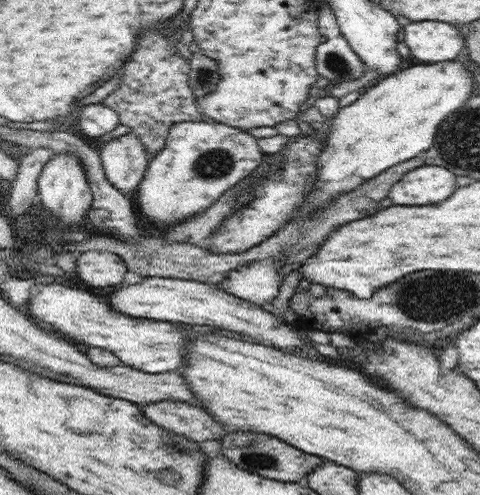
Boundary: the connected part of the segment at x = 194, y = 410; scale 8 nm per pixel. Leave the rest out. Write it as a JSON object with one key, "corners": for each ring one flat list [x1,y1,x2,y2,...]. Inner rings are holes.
{"corners":[[154,402,144,408,144,414,158,426,184,434,196,442,216,440,226,432,224,424,216,422,204,408,186,402]]}

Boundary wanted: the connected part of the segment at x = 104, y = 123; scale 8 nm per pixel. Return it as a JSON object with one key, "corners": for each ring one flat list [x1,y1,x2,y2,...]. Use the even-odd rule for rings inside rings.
{"corners":[[98,103,81,107,80,116,76,121,75,128,82,130,90,138,99,138,120,125,118,114,112,108]]}

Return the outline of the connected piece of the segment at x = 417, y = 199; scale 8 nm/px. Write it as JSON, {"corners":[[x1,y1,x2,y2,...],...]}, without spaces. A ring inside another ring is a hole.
{"corners":[[426,165,408,172,400,182,396,182,388,198,394,204,404,206,422,206,422,204,438,204,446,200,456,190,456,176,438,166]]}

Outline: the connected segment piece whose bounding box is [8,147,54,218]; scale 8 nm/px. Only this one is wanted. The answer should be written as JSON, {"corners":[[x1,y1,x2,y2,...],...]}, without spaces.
{"corners":[[40,147,30,150,30,153,26,153,20,160,19,171,11,184,8,200,12,218,20,218,36,200,39,194,38,178,53,155,50,149]]}

